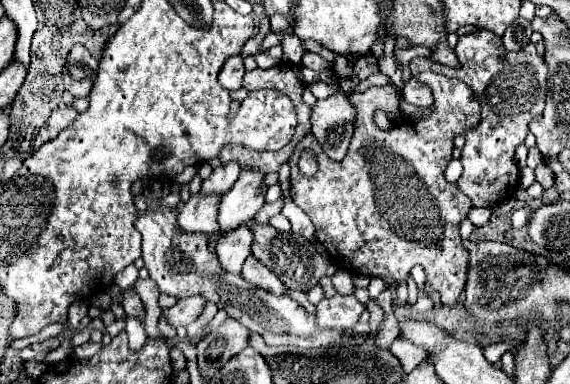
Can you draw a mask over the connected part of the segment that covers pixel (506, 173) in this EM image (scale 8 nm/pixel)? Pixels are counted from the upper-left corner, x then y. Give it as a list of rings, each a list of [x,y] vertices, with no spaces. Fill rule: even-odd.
[[[477,29],[459,37],[455,55],[461,65],[459,69],[425,57],[411,59],[409,69],[411,73],[429,69],[447,77],[457,77],[477,93],[481,103],[481,123],[465,133],[465,147],[461,149],[459,159],[463,165],[463,175],[459,177],[457,187],[473,201],[475,207],[495,207],[497,203],[511,199],[517,191],[519,167],[513,161],[513,145],[523,143],[525,135],[529,133],[529,119],[539,115],[545,107],[547,65],[543,57],[537,55],[533,43],[517,53],[507,53],[501,45],[501,39],[487,29]]]

